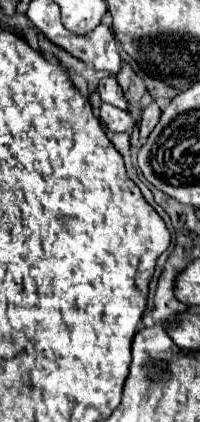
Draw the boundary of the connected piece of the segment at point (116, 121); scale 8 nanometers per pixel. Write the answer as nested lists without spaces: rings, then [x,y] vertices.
[[[101,104],[101,112],[99,112],[101,122],[113,130],[113,132],[131,132],[133,130],[133,120],[125,110],[119,110],[111,104]]]

